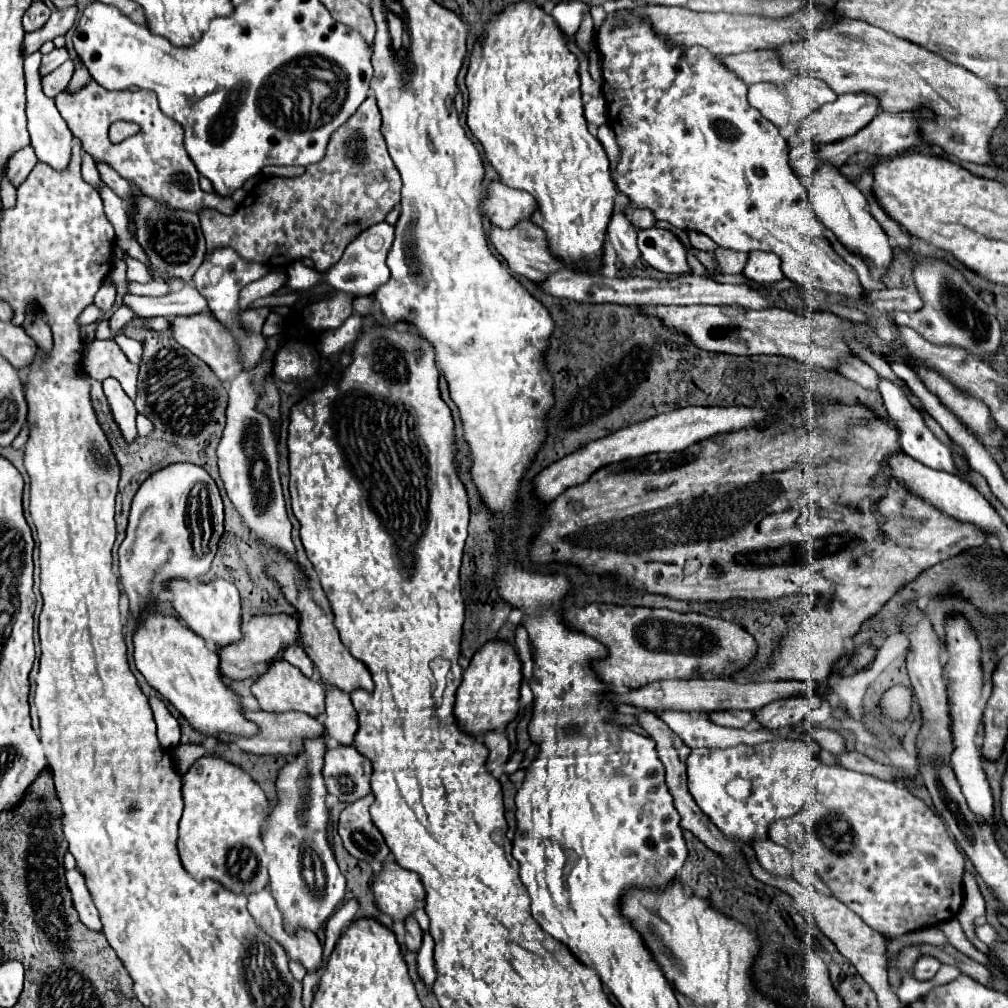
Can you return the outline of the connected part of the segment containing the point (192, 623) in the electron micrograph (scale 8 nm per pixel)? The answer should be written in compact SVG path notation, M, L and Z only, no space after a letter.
M170 579L166 589L172 593L172 605L178 617L202 639L212 641L216 647L224 647L242 637L240 629L240 595L238 589L224 579L214 581L186 581L186 579Z

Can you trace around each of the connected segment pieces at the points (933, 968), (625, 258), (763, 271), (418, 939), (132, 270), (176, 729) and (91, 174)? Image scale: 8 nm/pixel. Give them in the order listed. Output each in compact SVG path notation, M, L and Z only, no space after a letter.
M922 955L918 961L916 961L916 965L914 965L914 977L918 979L918 981L930 981L934 975L936 975L936 971L940 969L940 961L938 959L934 959L934 957L928 957L928 955Z
M620 205L614 207L614 211L612 211L612 219L608 223L608 235L616 249L618 259L626 267L632 267L640 259L640 251L636 245L638 229L630 223L630 219L624 215L624 209Z
M750 251L750 259L746 263L744 275L762 285L782 281L784 273L780 267L780 257L766 251Z
M410 915L406 921L404 921L404 925L406 925L406 947L410 949L410 951L418 951L420 949L420 943L422 943L422 929L420 929L420 925L416 923L416 919Z
M126 257L126 265L128 265L128 281L138 281L138 283L152 281L152 277L146 271L146 265L142 261L132 259L132 257Z
M148 697L150 709L154 715L154 721L158 725L158 741L164 745L164 749L174 749L180 743L180 725L170 715L166 705L158 697Z
M84 153L84 157L82 157L82 177L84 177L84 181L88 181L92 187L102 187L102 185L104 185L102 179L100 179L100 173L98 173L98 169L96 169L96 161L94 161L92 155L88 155L88 153Z

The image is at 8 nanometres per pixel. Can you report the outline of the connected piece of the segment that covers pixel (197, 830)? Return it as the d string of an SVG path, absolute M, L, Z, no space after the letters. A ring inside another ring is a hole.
M200 757L184 775L182 781L182 799L184 813L178 829L178 853L184 869L198 881L214 879L220 881L226 889L236 893L250 893L254 883L260 889L266 887L266 855L260 839L260 825L268 815L268 799L258 783L240 767L220 759L220 757ZM248 847L250 853L258 859L256 879L252 877L248 883L242 883L238 877L228 873L226 861L230 851Z

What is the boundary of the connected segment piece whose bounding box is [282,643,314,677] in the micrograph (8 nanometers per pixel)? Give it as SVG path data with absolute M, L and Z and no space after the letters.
M294 643L294 645L288 645L282 653L282 659L286 659L288 663L292 663L294 667L298 667L306 677L312 677L314 671L312 671L312 661L308 659L308 655L304 653L302 645L300 643Z

